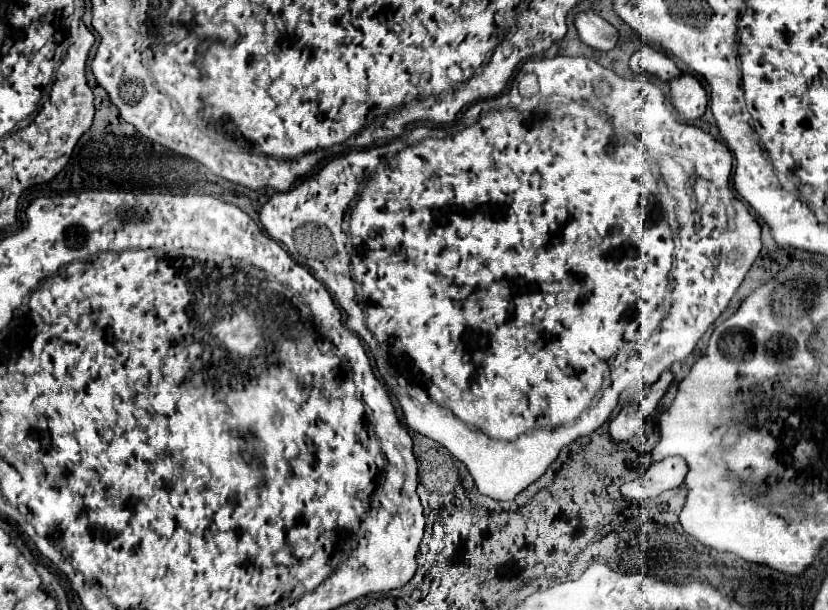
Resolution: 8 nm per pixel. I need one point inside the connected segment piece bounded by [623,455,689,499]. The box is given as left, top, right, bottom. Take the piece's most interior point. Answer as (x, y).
(670, 473)

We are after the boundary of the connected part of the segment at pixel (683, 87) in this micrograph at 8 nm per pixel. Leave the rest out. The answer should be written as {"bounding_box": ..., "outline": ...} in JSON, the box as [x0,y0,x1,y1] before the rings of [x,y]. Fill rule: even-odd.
{"bounding_box":[669,73,707,121],"outline":[[[693,73],[669,81],[669,97],[683,121],[697,121],[707,109],[707,91]]]}

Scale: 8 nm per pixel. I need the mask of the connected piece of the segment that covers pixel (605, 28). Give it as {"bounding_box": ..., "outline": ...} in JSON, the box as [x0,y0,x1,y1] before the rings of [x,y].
{"bounding_box":[575,11,617,51],"outline":[[[593,11],[579,13],[575,17],[575,27],[579,39],[597,51],[611,51],[617,45],[617,29]]]}

